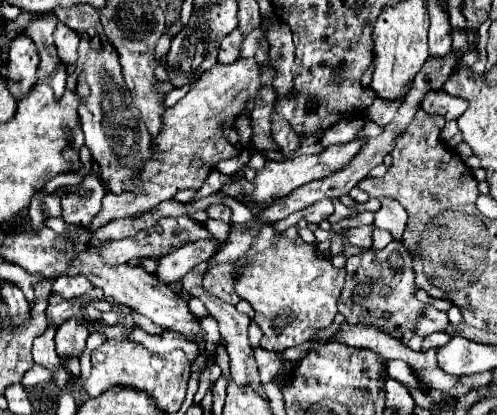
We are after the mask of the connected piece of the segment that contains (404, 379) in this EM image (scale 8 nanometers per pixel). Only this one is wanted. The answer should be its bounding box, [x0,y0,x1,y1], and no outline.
[386,360,420,388]

